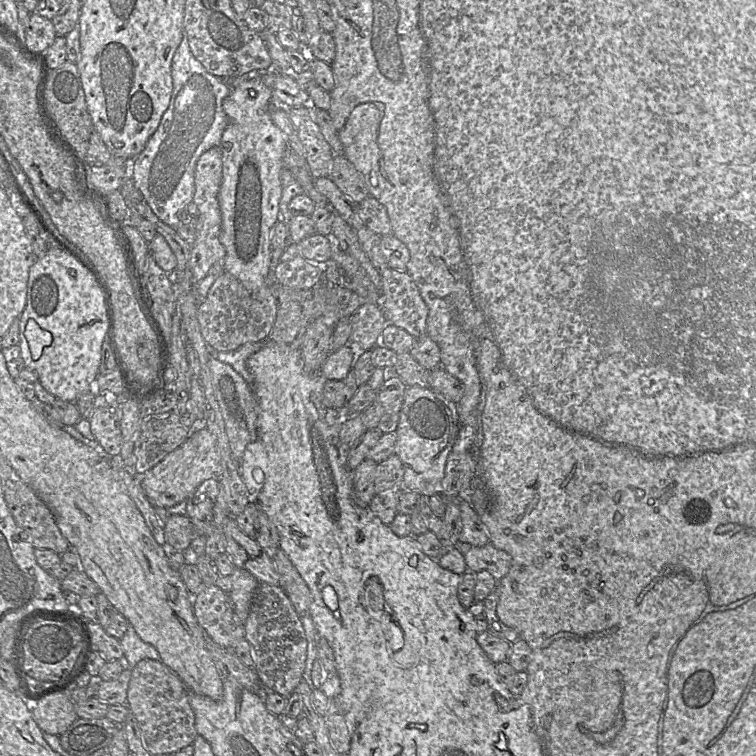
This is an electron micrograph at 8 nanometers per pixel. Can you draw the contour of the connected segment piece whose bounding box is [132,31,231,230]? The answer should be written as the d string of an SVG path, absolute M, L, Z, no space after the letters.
M186 32L172 59L173 90L168 109L143 151L133 160L132 180L154 214L177 230L180 214L193 200L199 157L221 144L228 118L222 103L231 86L210 74L192 54Z

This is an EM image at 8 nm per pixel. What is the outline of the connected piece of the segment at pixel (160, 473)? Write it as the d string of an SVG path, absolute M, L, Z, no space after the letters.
M205 416L186 441L167 454L158 464L142 475L141 486L154 507L170 508L193 495L198 486L210 478L221 478L222 465L216 437L206 428Z

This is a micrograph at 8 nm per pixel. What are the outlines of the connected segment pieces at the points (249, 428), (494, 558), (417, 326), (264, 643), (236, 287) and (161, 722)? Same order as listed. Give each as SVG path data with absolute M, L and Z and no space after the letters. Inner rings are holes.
M210 357L208 366L211 372L212 385L218 401L228 436L233 459L238 463L250 442L257 439L256 422L258 418L258 402L252 387L236 372L231 365Z
M491 542L482 547L462 546L468 571L476 574L487 570L497 581L501 580L510 570L511 556L501 549L495 548Z
M387 268L380 277L381 308L387 322L415 338L427 335L428 307L409 273Z
M259 583L252 599L248 618L245 622L245 639L254 648L254 669L266 691L279 693L285 698L289 698L293 694L303 679L306 667L307 640L300 618L281 586Z
M223 272L210 287L207 296L197 307L200 332L206 343L217 351L233 351L248 342L267 340L277 317L278 302L270 291L270 285L258 292L251 292L233 275Z
M143 659L137 663L132 669L126 705L141 729L147 750L153 755L177 753L193 745L198 736L188 688L163 662Z

